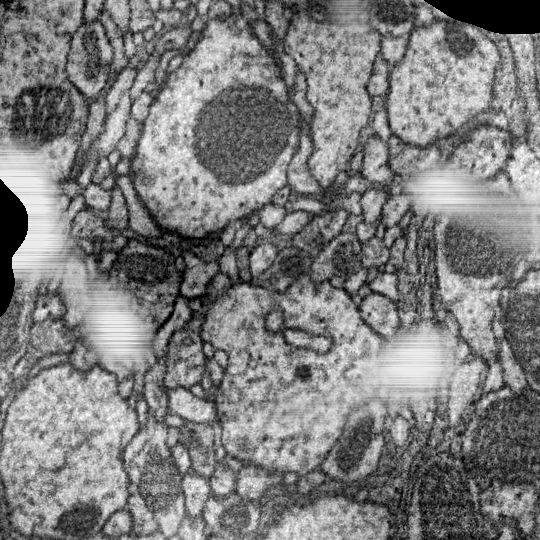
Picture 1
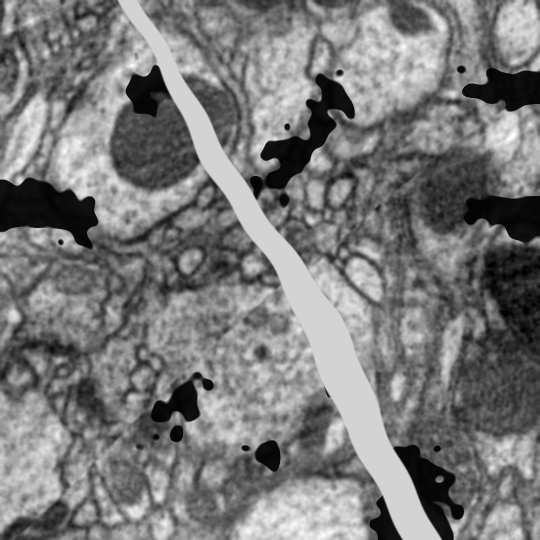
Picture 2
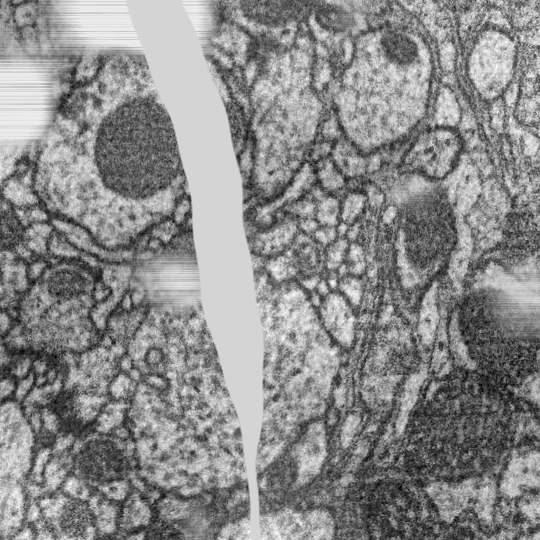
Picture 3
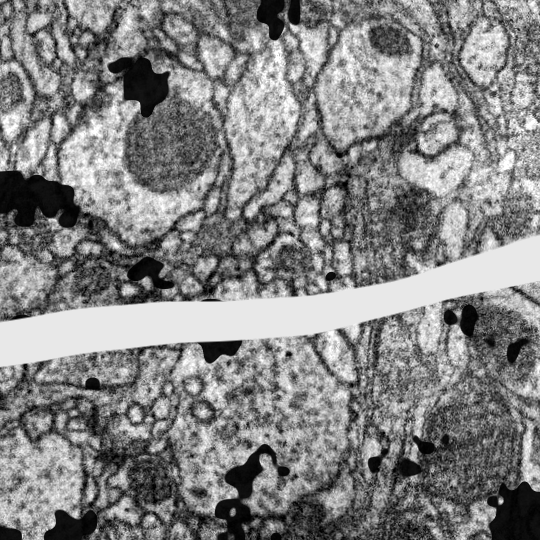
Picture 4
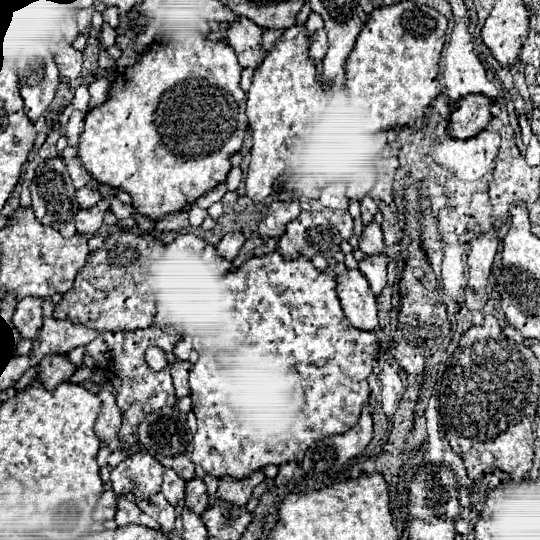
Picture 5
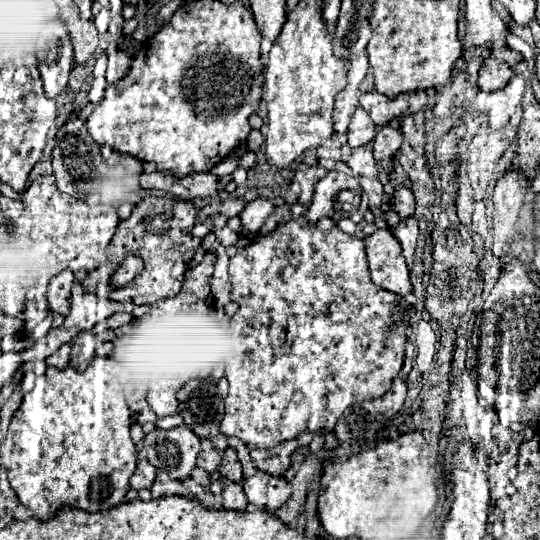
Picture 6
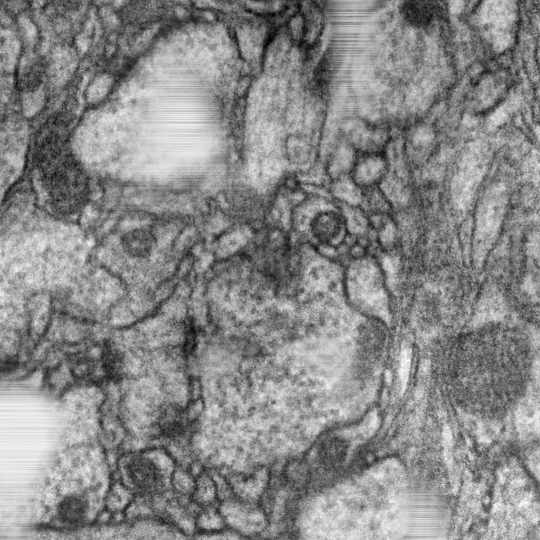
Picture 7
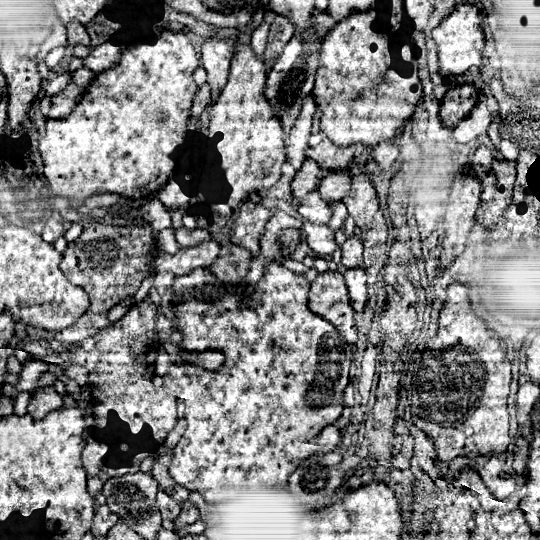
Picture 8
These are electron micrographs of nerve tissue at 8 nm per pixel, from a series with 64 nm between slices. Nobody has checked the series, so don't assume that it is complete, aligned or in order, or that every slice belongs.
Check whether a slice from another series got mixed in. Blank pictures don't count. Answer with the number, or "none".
none

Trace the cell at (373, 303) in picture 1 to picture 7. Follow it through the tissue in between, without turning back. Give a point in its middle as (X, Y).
(365, 291)

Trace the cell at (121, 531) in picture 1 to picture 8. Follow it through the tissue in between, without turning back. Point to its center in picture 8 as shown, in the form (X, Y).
(104, 521)

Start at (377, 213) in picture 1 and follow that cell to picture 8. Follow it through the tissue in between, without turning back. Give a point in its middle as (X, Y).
(315, 210)

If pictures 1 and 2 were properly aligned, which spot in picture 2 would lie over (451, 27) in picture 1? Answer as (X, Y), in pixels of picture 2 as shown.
(394, 2)

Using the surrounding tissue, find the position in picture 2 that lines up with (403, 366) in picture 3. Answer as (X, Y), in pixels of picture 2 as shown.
(439, 324)

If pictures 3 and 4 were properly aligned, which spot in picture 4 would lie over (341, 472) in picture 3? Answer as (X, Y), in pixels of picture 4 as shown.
(368, 504)

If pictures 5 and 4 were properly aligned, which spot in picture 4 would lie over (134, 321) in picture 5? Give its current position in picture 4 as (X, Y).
(115, 380)

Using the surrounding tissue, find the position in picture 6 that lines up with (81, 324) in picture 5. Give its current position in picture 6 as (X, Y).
(110, 295)

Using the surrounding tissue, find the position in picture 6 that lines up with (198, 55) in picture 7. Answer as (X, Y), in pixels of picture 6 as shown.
(216, 33)

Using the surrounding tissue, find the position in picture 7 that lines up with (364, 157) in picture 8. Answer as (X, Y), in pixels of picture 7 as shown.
(400, 142)

